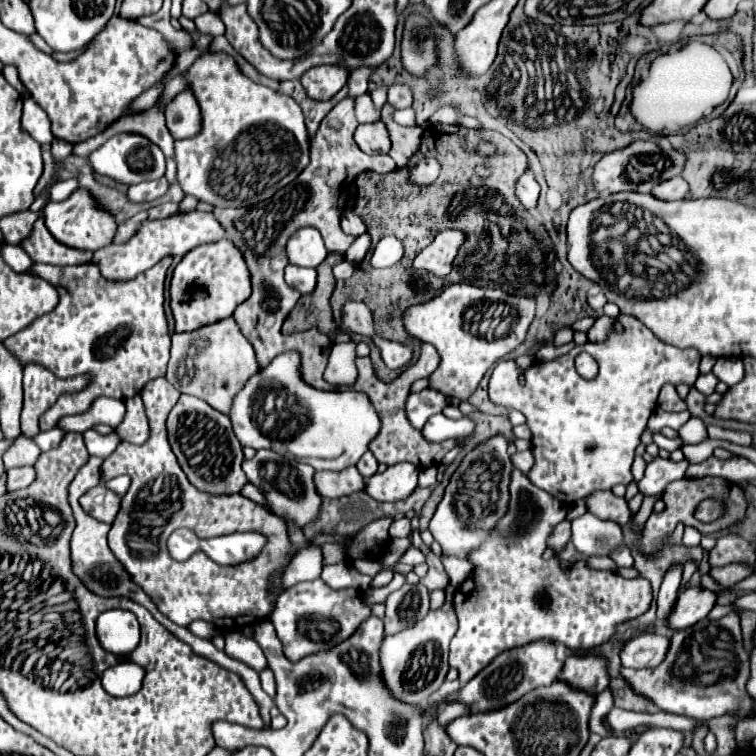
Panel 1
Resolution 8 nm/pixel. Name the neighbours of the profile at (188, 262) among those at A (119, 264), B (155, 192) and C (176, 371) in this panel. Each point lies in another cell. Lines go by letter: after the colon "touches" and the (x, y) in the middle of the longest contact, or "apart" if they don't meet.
A: touches (203, 244)
B: apart
C: touches (203, 325)

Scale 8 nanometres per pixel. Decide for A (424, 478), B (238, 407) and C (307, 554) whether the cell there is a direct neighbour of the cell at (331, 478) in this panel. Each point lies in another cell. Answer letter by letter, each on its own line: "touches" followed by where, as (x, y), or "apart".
A: apart
B: touches (337, 470)
C: apart

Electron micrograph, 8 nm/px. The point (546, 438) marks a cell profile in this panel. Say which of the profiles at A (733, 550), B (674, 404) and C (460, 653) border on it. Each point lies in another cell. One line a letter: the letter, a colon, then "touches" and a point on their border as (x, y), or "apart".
A: apart
B: touches (660, 390)
C: touches (546, 491)

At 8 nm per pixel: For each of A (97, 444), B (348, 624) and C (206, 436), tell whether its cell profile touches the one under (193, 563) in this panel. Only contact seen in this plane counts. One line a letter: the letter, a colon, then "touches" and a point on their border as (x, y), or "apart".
A: touches (113, 450)
B: touches (273, 608)
C: touches (180, 465)

